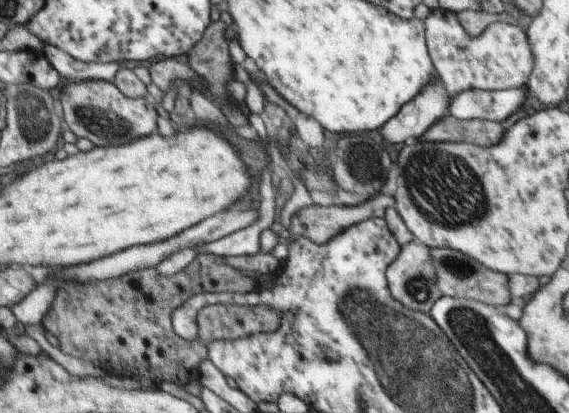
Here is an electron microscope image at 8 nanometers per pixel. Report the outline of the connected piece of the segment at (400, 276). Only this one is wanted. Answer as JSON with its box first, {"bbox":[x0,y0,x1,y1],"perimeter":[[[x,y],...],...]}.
{"bbox":[387,241,443,314],"perimeter":[[[418,241],[405,244],[387,271],[387,283],[390,285],[392,296],[404,306],[426,314],[443,295],[436,282],[434,265],[431,264],[431,250]]]}

